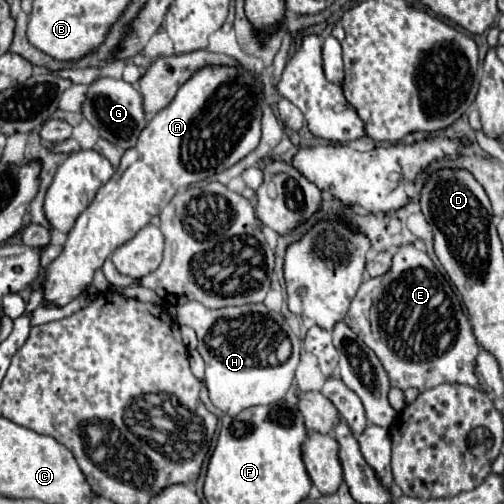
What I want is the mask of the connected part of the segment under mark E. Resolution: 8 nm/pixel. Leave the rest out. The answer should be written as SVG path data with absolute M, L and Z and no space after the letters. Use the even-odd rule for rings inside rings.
M414 244L400 246L392 258L392 268L378 276L368 278L356 298L352 300L350 308L368 308L368 330L362 328L362 340L376 352L382 366L386 368L390 376L390 384L406 390L406 388L418 388L420 392L434 388L438 384L468 384L472 388L480 388L480 380L476 376L476 356L480 352L478 342L474 340L472 328L468 318L462 312L462 306L452 290L452 286L446 282L446 278L438 272L430 256L422 250L418 250Z

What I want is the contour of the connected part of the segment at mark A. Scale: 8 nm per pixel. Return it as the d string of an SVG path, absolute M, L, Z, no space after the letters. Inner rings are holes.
M242 64L204 66L196 70L180 86L174 100L146 124L136 146L124 152L114 176L78 216L74 228L68 232L62 254L48 268L44 300L64 306L80 296L114 248L130 240L152 216L158 216L180 186L190 186L224 172L250 154L260 142L262 98L262 84Z

